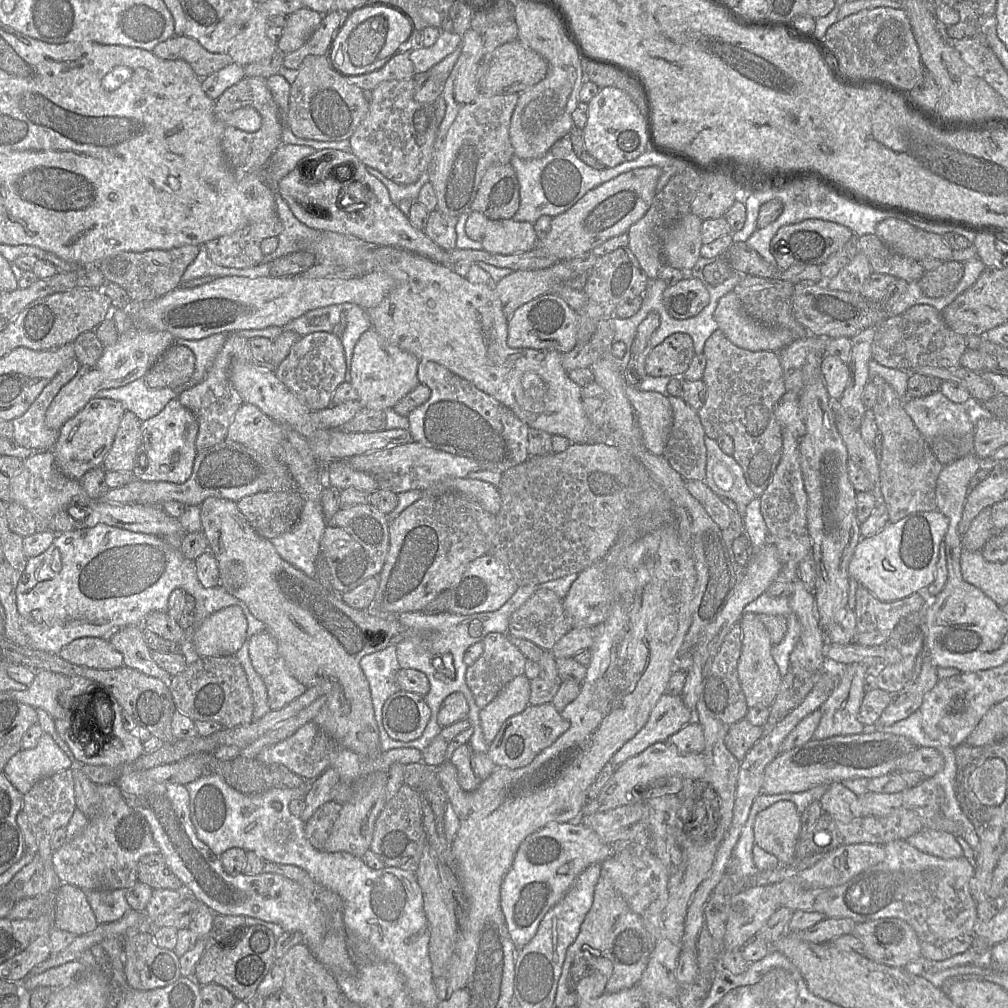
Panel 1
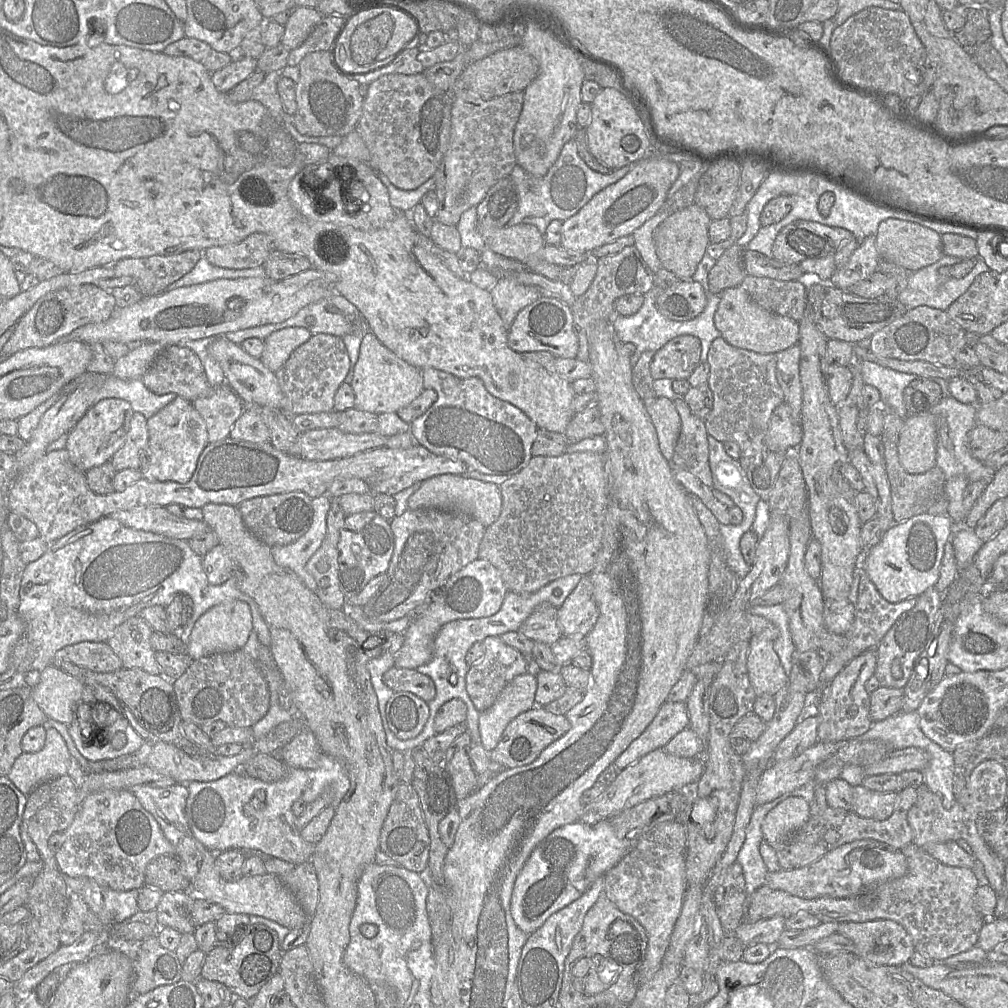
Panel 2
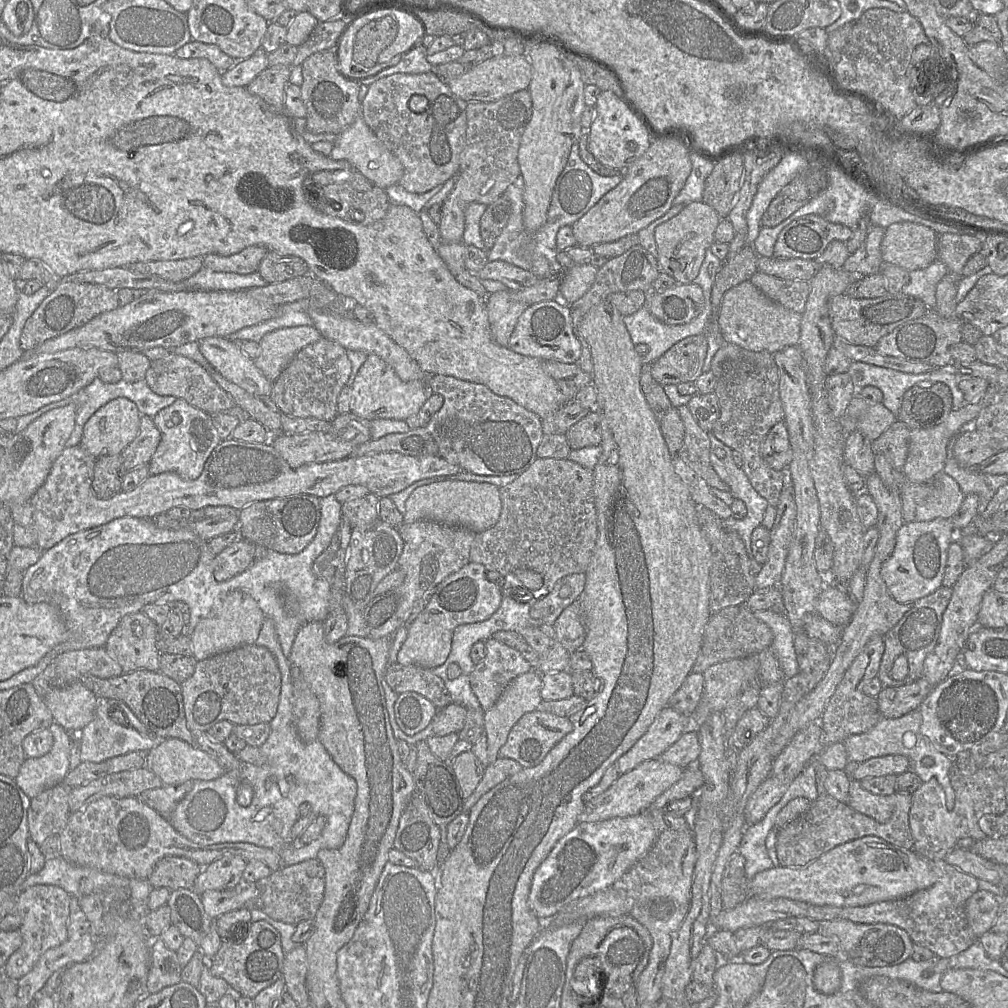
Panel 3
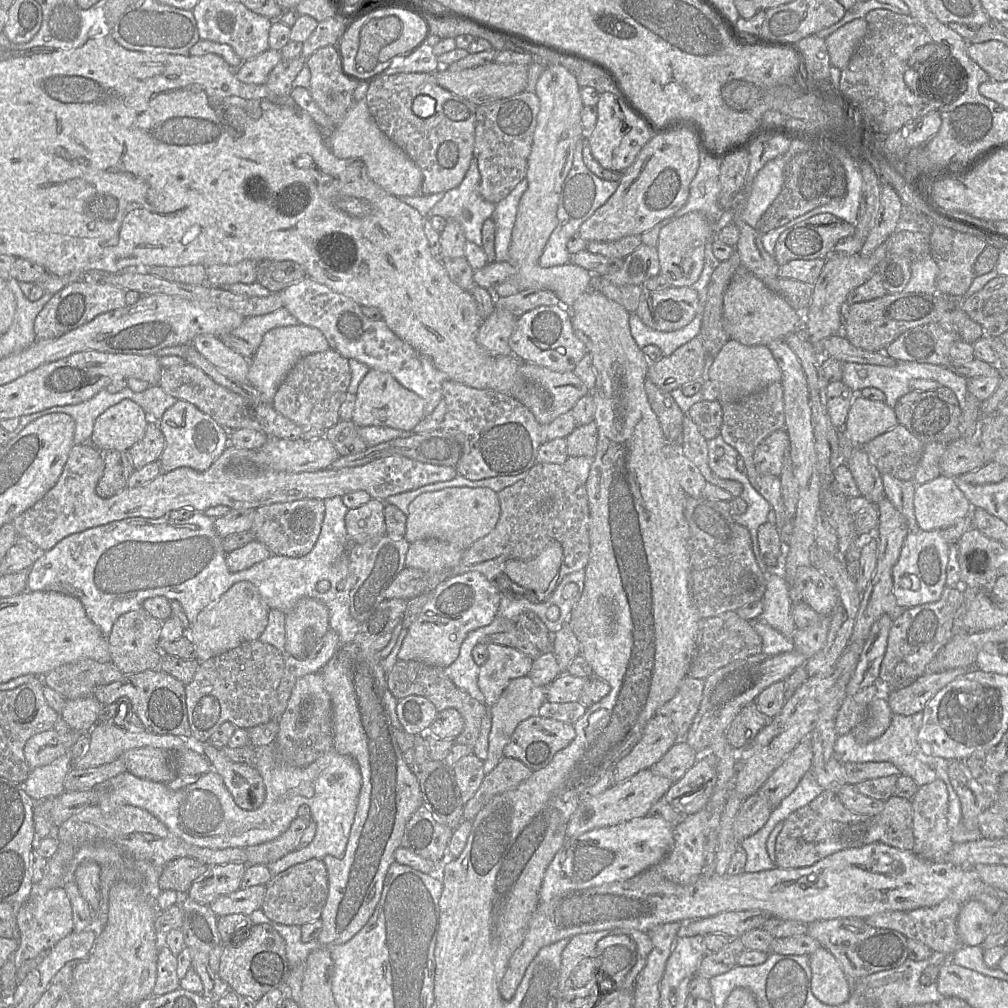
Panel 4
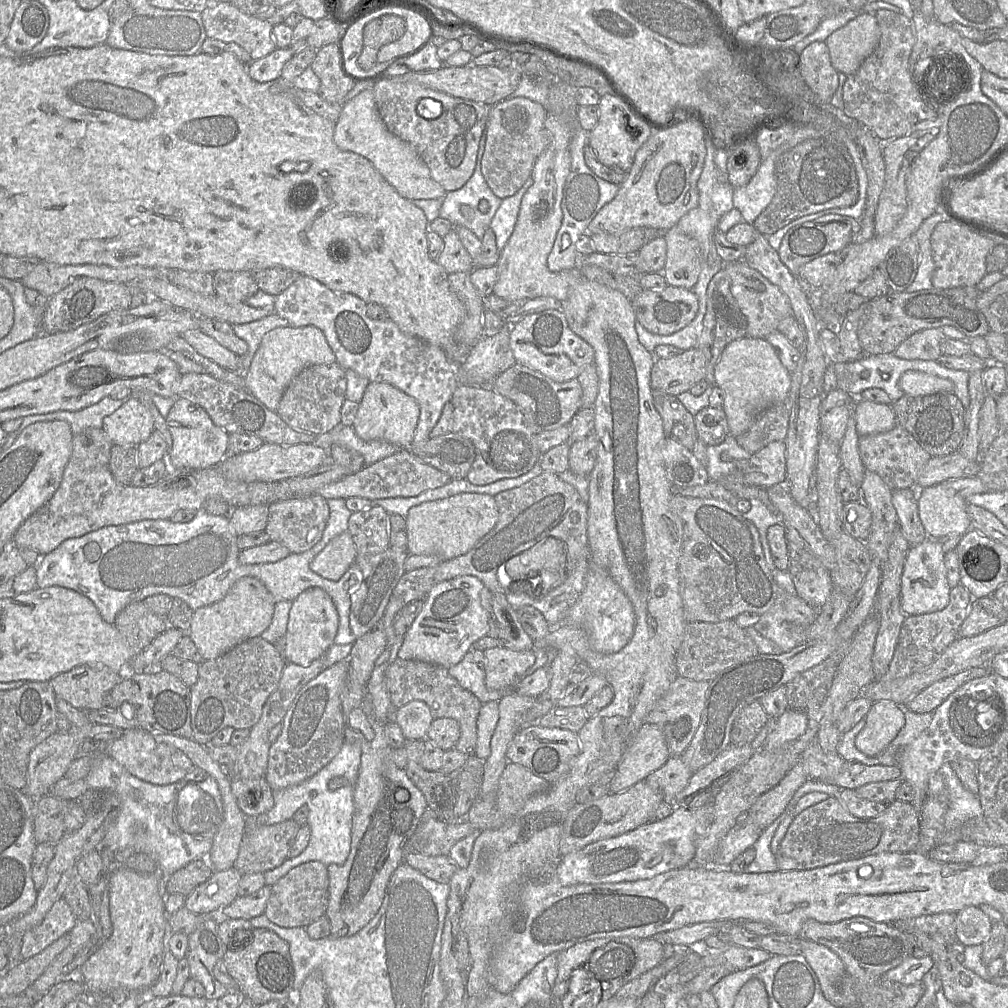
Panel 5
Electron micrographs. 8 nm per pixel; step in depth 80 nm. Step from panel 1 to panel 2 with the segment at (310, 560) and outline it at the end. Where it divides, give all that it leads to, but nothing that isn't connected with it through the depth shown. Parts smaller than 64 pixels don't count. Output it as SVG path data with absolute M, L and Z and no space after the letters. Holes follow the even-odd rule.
M329 495L312 498L313 517L308 531L293 543L271 547L275 563L292 570L314 593L317 591L317 583L308 572L306 565L326 536L327 513L330 504L331 497Z

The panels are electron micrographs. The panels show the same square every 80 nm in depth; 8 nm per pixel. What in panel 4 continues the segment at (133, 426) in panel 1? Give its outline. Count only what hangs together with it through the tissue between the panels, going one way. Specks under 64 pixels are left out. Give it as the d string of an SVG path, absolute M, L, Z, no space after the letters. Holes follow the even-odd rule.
M149 419L144 437L128 449L134 470L157 462L165 448L165 437L155 420Z

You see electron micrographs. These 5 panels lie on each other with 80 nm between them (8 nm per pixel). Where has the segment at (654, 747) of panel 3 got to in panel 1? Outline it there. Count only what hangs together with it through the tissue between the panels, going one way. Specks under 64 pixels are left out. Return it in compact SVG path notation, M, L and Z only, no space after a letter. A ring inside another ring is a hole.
M663 694L644 727L613 755L611 763L617 767L649 746L668 741L671 735L692 720L694 712L685 705L681 696Z

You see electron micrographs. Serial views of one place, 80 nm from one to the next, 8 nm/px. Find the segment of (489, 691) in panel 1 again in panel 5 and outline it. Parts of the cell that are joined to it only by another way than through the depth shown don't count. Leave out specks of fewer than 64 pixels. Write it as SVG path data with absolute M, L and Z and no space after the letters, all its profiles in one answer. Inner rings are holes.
M498 646L483 652L485 685L491 690L513 689L536 661L534 649L517 651Z

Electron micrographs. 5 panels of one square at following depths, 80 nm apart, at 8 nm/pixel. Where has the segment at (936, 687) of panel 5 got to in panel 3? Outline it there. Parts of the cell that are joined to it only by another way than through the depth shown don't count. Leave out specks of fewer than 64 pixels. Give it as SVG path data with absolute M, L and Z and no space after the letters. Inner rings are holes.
M917 679L901 687L884 687L876 697L882 718L899 718L919 710L934 687L924 679Z

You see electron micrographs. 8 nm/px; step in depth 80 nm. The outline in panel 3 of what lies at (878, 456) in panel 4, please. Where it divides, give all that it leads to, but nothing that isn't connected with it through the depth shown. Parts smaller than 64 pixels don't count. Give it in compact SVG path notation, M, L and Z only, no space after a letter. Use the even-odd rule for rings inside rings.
M898 419L871 442L874 455L883 455L892 468L902 471L908 454L911 429Z

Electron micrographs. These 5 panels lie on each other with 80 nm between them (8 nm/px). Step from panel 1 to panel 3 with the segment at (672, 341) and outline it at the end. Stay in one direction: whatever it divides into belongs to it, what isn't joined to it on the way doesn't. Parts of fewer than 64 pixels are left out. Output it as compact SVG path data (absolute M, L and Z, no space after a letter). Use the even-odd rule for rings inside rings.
M707 335L686 337L675 343L651 365L651 375L662 386L694 382L703 373Z

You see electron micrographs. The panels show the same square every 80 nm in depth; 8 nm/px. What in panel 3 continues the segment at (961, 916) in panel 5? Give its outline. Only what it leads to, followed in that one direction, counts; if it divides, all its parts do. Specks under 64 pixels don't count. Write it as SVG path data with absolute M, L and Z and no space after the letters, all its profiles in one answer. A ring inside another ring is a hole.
M986 890L977 891L966 903L968 923L978 939L992 929L998 914L1000 900Z

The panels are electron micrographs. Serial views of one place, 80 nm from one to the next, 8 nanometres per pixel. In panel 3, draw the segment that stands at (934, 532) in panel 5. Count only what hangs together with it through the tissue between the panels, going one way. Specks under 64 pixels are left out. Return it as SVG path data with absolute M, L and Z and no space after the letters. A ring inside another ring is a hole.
M940 472L932 480L932 494L916 508L915 521L950 519L960 508L965 494L957 482Z

